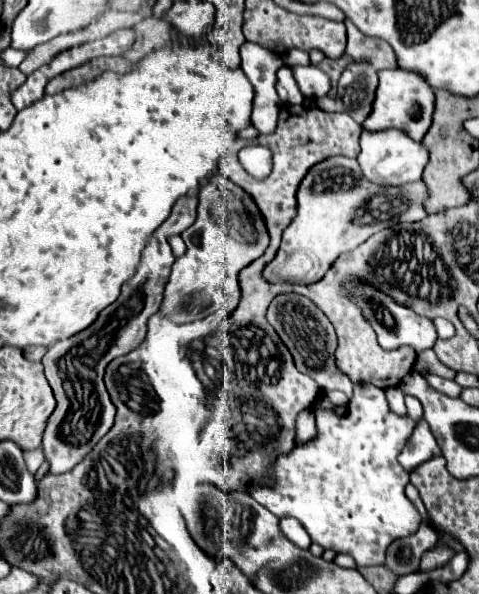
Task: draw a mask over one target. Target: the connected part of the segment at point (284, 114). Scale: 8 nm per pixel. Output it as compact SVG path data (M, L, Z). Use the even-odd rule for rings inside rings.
M283 105L279 111L279 121L277 121L275 133L259 135L251 141L241 139L225 157L221 157L219 171L225 177L229 177L235 185L243 187L243 191L247 191L255 199L267 227L287 227L291 223L291 219L295 217L297 185L301 183L301 179L305 177L309 167L313 167L315 163L319 163L327 157L333 157L333 155L357 157L359 155L359 135L361 135L361 125L355 123L347 113L329 113L329 111L311 109L311 107L303 107L303 105ZM245 145L263 145L263 147L271 149L273 171L267 179L257 181L257 179L249 177L245 173L245 169L241 167L241 163L237 161L237 151Z

